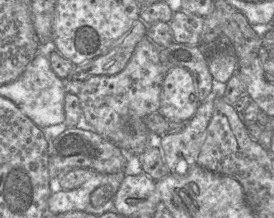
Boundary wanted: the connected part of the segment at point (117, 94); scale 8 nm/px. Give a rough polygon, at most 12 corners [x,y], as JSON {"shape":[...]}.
{"shape":[[146,36],[118,74],[91,76],[78,94],[88,129],[143,153],[161,136],[168,71]]}

